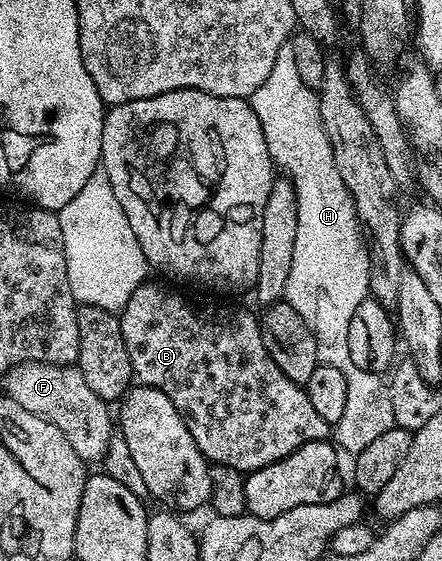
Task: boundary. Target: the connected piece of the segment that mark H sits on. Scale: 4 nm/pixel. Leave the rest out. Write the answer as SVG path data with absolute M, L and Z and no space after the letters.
M291 46L281 49L273 65L273 73L265 81L265 85L261 85L261 89L250 95L249 102L257 113L257 121L261 121L272 164L289 176L296 191L297 237L293 248L292 268L289 269L286 302L291 303L293 309L301 313L301 317L305 317L305 325L309 325L315 335L320 360L333 369L349 369L349 321L353 321L357 305L368 298L371 256L368 244L361 234L361 224L355 216L355 202L341 181L341 173L337 173L333 149L321 121L316 92L303 84L301 77L297 77L297 65L293 61Z

